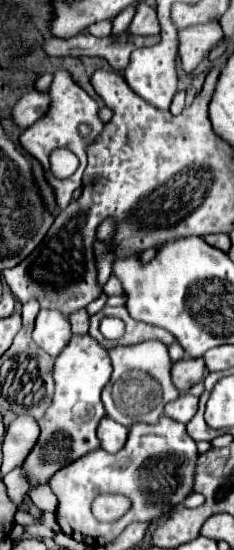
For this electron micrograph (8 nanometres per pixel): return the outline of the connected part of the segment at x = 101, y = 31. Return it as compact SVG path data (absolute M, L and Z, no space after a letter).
M104 20L97 22L88 27L89 34L97 37L104 38L110 36L112 31L112 20Z

